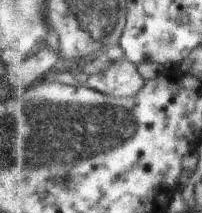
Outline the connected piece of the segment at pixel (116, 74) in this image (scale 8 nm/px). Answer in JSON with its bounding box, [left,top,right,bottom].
[87,58,146,97]

